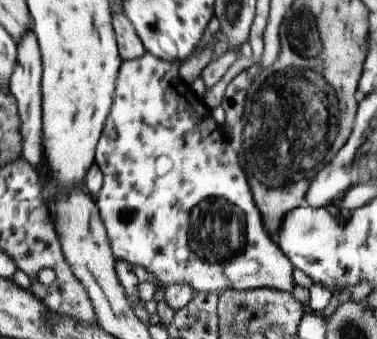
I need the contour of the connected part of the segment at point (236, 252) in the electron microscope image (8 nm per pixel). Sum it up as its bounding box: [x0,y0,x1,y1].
[93,52,295,294]

